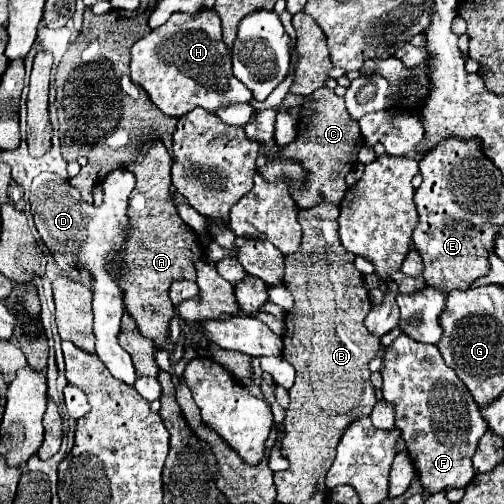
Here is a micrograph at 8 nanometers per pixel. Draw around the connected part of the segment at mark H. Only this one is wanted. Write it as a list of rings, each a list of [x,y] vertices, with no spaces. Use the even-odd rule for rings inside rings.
[[[200,10],[198,14],[182,14],[176,12],[168,18],[166,24],[160,28],[152,30],[148,36],[140,38],[132,46],[132,62],[130,62],[130,76],[136,84],[140,84],[150,100],[168,116],[182,118],[194,108],[204,108],[208,112],[216,112],[218,108],[238,104],[238,102],[250,102],[254,96],[250,96],[250,90],[232,74],[232,64],[230,64],[230,52],[222,42],[222,28],[220,28],[220,18],[214,10]]]

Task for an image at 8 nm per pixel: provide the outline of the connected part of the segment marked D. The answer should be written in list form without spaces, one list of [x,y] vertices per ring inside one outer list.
[[[114,170],[101,183],[104,198],[100,206],[84,202],[80,190],[74,188],[68,180],[50,180],[42,184],[32,184],[30,206],[34,224],[40,232],[40,238],[54,256],[54,264],[68,272],[68,268],[78,268],[90,272],[94,278],[94,334],[96,334],[96,354],[110,370],[110,374],[126,384],[134,384],[136,372],[132,366],[130,354],[118,344],[120,318],[124,314],[124,292],[120,288],[120,270],[122,252],[128,238],[128,196],[134,190],[134,175],[128,170]]]

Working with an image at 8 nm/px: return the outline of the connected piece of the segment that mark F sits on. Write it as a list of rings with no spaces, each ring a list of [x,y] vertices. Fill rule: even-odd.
[[[400,334],[384,354],[382,396],[396,408],[396,428],[402,430],[408,454],[428,494],[464,488],[474,478],[472,456],[482,434],[488,430],[480,408],[456,372],[446,366],[432,344],[422,344]]]

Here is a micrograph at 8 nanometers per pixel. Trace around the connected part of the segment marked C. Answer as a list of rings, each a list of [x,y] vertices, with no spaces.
[[[324,86],[324,88],[318,88],[318,92],[310,94],[308,98],[310,100],[306,100],[302,106],[306,106],[312,114],[300,118],[296,140],[280,148],[280,152],[286,158],[302,162],[302,166],[308,172],[308,186],[306,190],[300,192],[300,200],[296,200],[300,208],[312,208],[324,202],[340,204],[342,196],[348,190],[348,184],[344,178],[358,162],[358,150],[362,148],[362,134],[346,110],[344,98],[336,96],[334,90]]]

